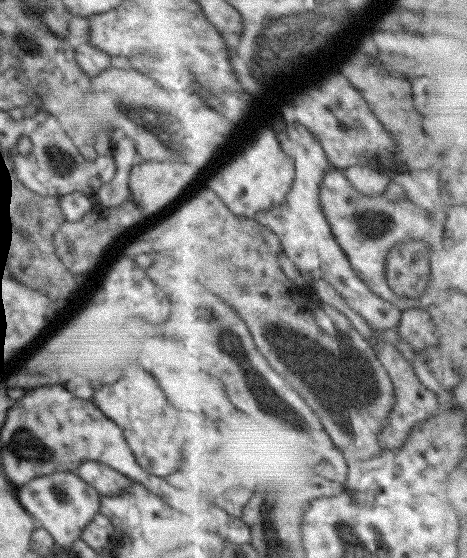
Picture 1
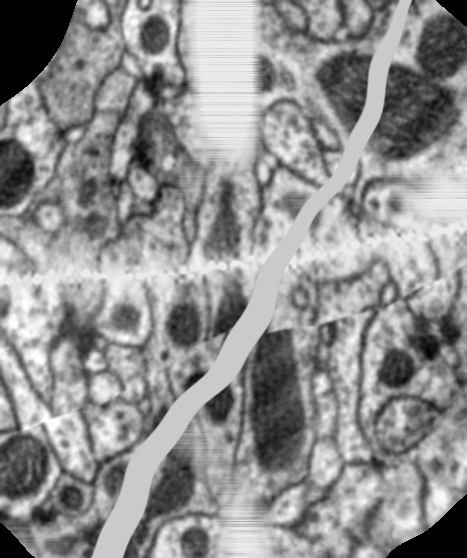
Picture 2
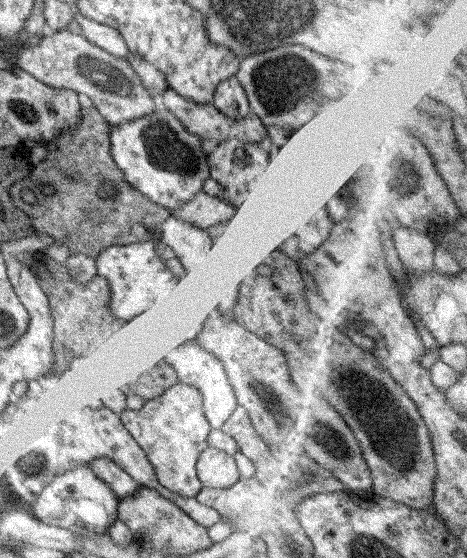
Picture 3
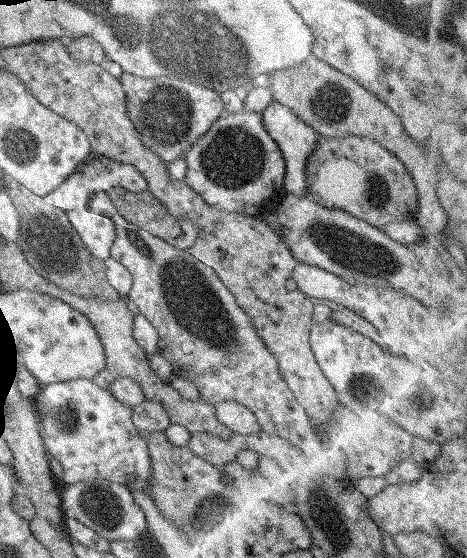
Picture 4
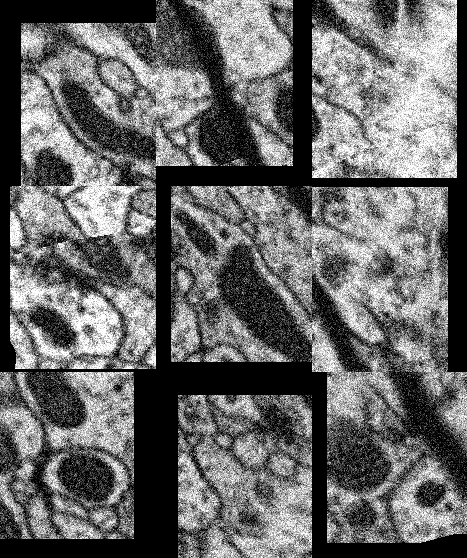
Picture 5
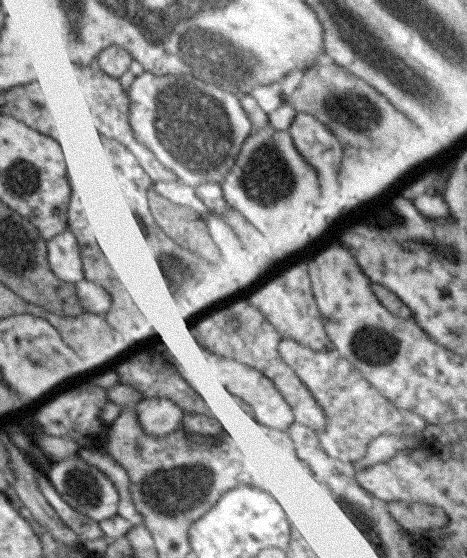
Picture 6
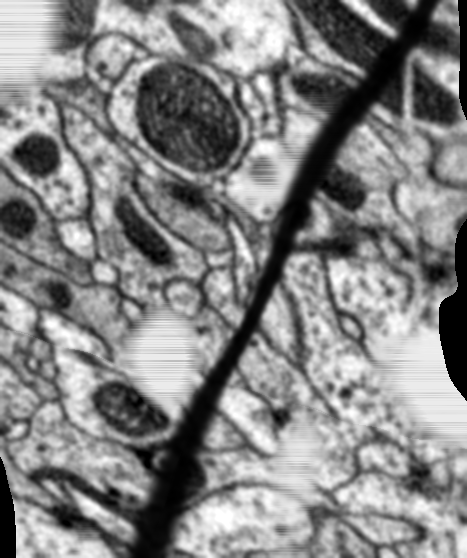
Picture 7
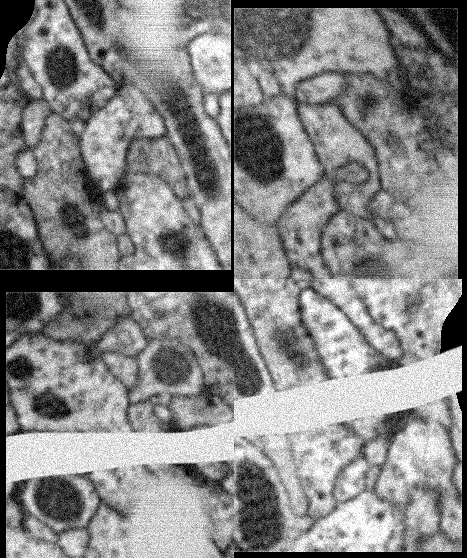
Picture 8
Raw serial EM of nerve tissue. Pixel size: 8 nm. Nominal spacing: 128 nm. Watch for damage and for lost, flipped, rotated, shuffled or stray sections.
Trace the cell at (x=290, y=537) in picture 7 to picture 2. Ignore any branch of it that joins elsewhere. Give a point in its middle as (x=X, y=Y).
(x=65, y=429)

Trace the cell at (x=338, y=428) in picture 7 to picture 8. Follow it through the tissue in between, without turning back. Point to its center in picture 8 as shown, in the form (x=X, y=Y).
(x=349, y=484)

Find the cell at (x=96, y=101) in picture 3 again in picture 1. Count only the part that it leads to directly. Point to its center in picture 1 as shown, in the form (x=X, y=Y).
(x=167, y=131)

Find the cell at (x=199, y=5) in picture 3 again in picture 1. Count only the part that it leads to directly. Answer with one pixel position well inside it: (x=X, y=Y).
(x=224, y=19)

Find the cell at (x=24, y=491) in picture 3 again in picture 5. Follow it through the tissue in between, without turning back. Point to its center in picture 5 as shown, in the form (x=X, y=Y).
(x=85, y=397)

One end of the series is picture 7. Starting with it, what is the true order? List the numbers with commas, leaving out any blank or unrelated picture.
7, 6, 4, 5, 8, 2, 1, 3

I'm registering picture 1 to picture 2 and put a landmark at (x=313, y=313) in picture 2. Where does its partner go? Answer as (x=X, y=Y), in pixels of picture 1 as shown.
(x=284, y=244)

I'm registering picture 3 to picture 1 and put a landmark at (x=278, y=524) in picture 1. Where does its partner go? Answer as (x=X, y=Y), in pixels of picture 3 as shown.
(x=294, y=522)

